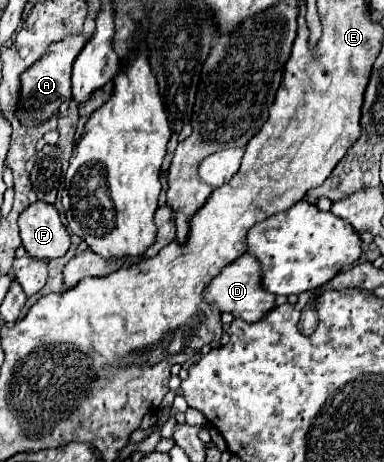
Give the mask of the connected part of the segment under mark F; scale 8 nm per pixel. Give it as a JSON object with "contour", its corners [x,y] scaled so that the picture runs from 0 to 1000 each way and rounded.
{"contour":[[[94,437],[78,442],[47,472],[57,532],[94,563],[156,558],[182,537],[182,506],[167,494],[141,446]]]}

